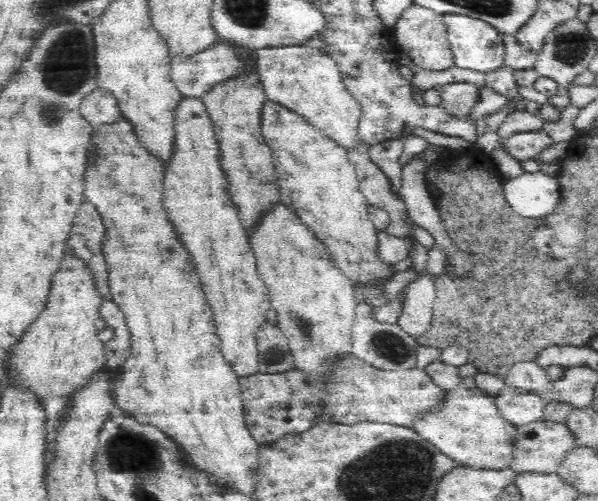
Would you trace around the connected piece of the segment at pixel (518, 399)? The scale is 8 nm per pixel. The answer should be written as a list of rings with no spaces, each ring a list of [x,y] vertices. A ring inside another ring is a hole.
[[[508,387],[495,395],[495,399],[501,415],[519,426],[542,420],[547,409],[546,401],[539,395],[522,393]]]

